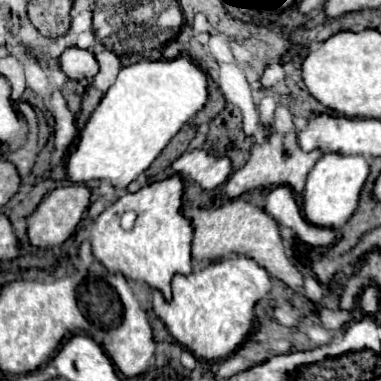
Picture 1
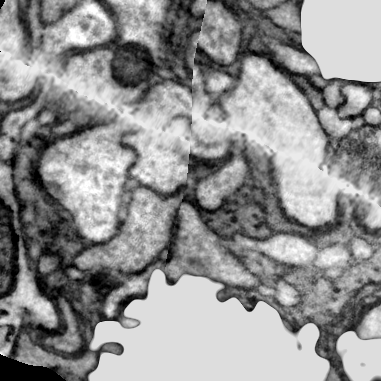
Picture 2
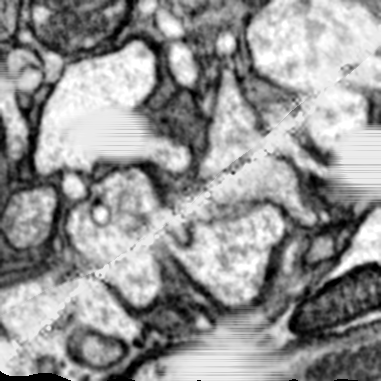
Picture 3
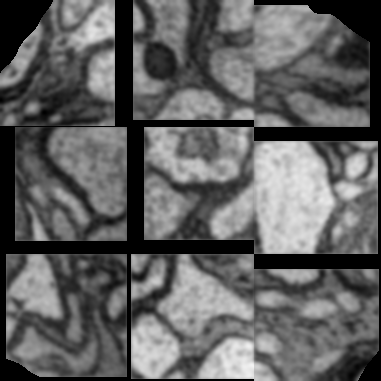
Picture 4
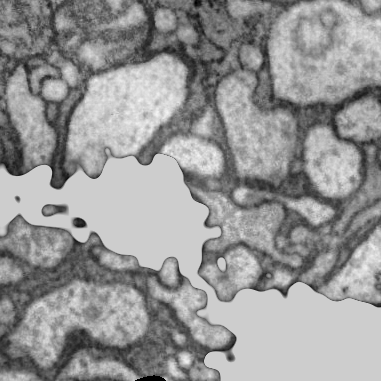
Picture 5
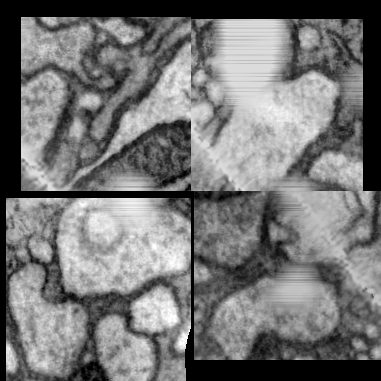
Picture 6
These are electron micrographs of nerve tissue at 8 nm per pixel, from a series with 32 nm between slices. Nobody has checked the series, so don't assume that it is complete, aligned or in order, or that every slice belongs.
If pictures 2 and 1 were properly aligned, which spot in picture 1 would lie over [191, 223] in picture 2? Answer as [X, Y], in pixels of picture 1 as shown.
[249, 172]

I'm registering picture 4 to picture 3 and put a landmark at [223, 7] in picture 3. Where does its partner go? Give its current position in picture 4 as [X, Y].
[306, 362]

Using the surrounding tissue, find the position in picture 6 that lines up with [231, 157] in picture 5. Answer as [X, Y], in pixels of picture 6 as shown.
[23, 352]

